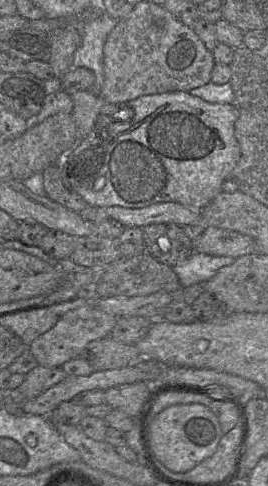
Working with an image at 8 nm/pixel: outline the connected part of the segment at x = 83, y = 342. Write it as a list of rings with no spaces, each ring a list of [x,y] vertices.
[[[83,306],[70,310],[50,330],[36,338],[28,346],[27,350],[39,365],[44,367],[62,367],[65,362],[79,357],[83,349],[91,341],[109,336],[117,318],[94,306]]]

